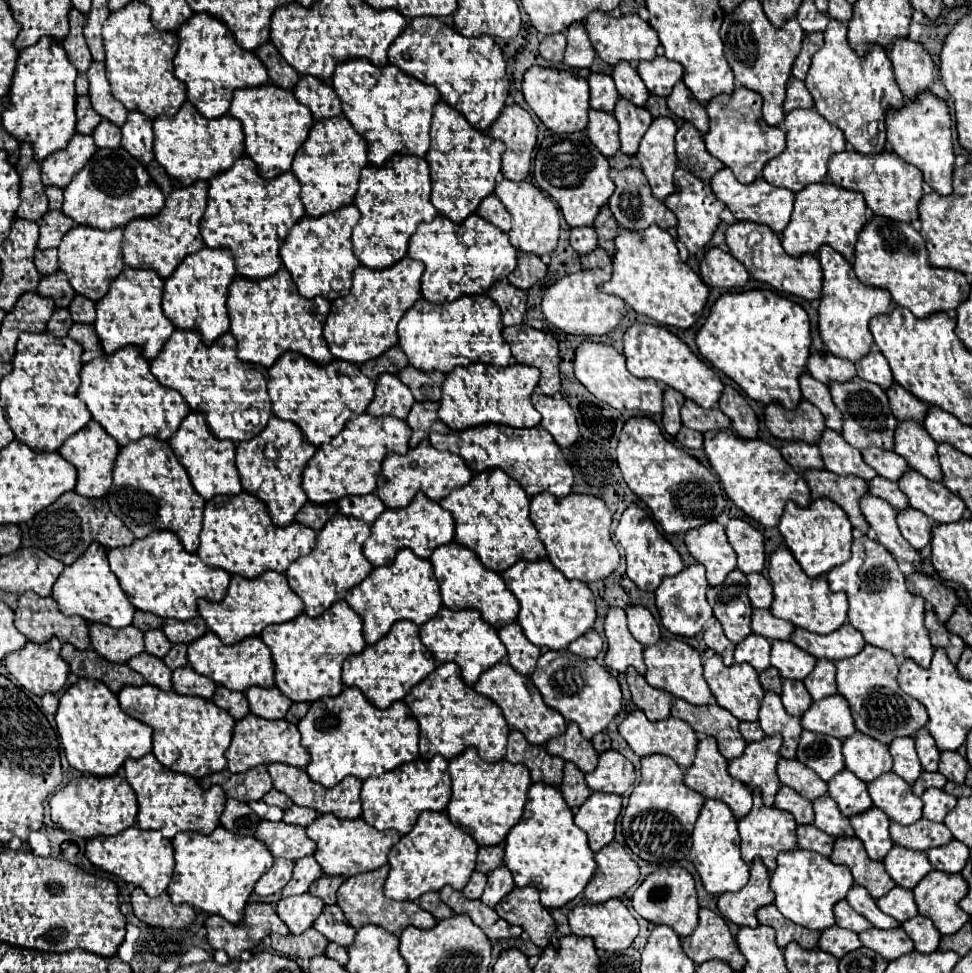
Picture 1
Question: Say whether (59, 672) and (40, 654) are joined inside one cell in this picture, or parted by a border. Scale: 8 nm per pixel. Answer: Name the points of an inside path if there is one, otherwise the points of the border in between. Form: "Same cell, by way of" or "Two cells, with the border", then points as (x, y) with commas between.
Same cell, by way of (54, 666)

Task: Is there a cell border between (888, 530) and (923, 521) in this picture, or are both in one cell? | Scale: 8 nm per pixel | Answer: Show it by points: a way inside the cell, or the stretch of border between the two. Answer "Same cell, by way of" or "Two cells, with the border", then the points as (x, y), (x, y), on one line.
Two cells, with the border (897, 510), (897, 524), (904, 539), (919, 552)

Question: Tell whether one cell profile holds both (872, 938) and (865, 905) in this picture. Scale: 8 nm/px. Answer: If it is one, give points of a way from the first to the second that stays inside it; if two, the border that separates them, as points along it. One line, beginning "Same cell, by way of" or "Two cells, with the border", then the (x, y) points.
Two cells, with the border (873, 926), (878, 927), (878, 929), (885, 930), (899, 928), (899, 926), (901, 926)

